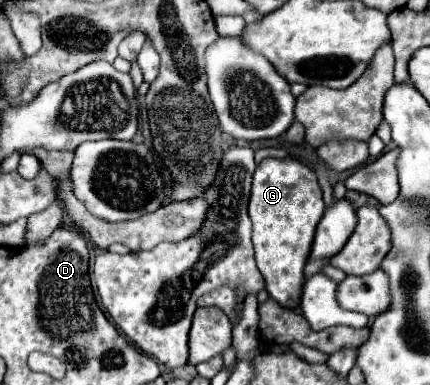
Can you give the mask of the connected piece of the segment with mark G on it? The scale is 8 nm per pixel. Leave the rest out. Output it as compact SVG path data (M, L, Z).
M264 159L254 173L248 213L252 219L252 241L256 267L266 281L272 299L296 307L302 295L304 265L310 255L316 225L324 215L322 189L316 173L298 159Z

